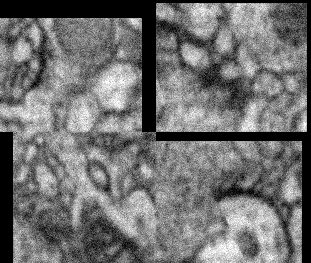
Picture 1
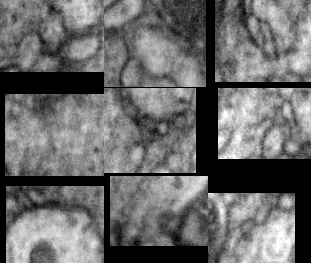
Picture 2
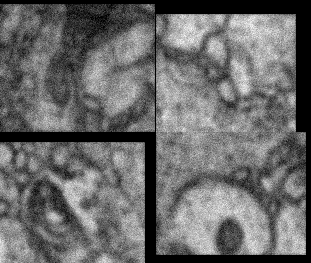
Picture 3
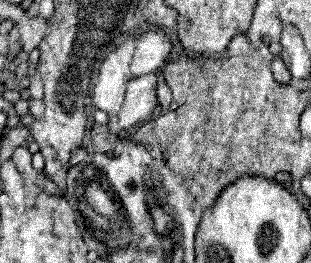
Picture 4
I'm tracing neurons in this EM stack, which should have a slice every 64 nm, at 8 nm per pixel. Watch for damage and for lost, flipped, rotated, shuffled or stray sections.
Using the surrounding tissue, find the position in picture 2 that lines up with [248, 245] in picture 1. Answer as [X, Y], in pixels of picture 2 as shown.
[38, 260]

